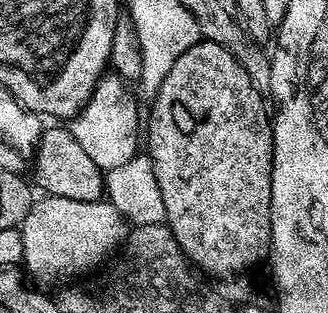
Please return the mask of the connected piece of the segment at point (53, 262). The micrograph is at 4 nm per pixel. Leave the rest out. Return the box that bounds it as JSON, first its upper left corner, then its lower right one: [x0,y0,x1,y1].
[19,195,123,279]

